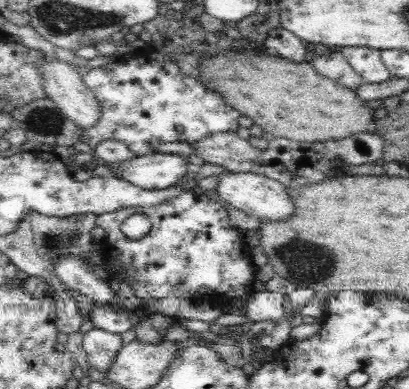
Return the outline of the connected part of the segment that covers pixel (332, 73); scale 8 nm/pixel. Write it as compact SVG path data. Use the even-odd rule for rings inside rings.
M331 51L327 55L315 55L311 63L321 76L330 78L347 88L355 90L363 84L361 76L351 68L347 59L338 51Z

